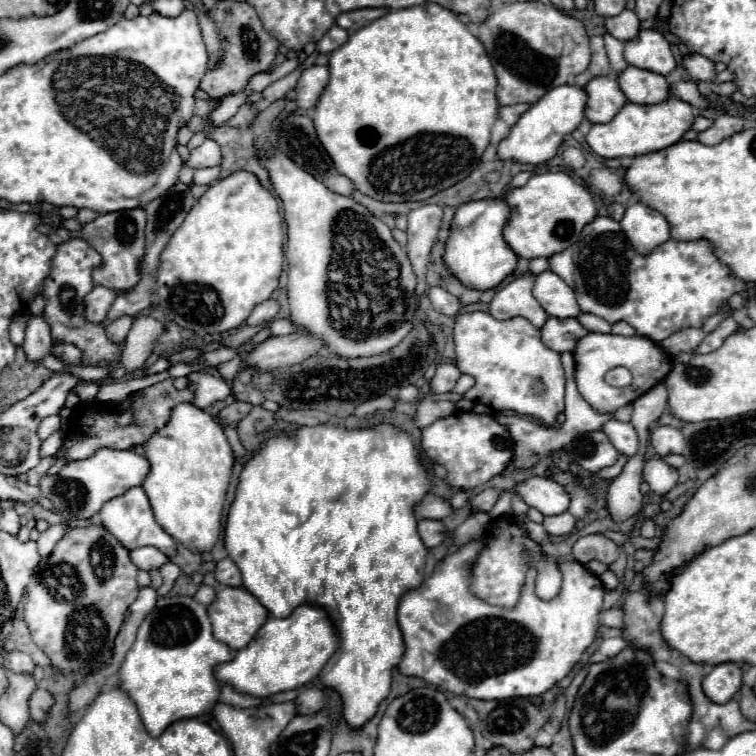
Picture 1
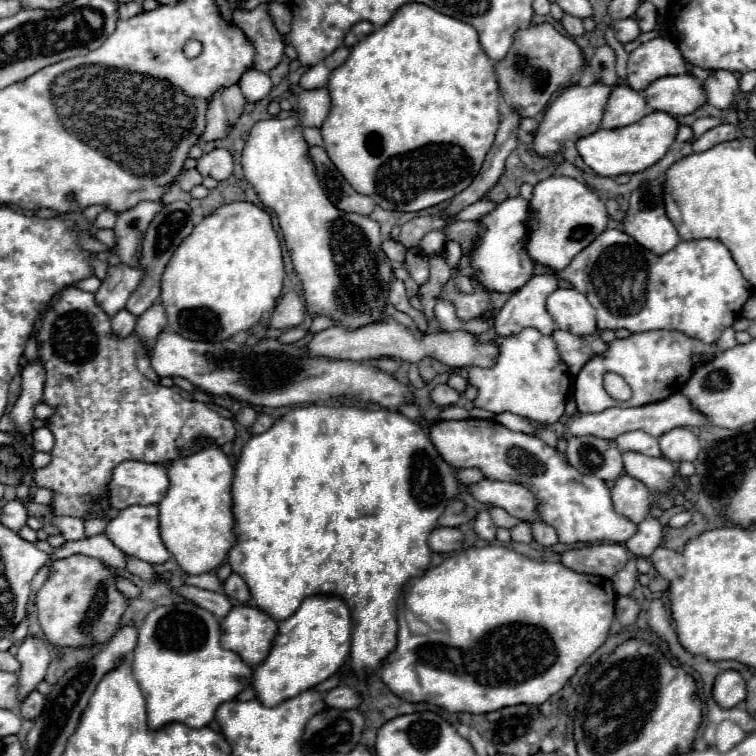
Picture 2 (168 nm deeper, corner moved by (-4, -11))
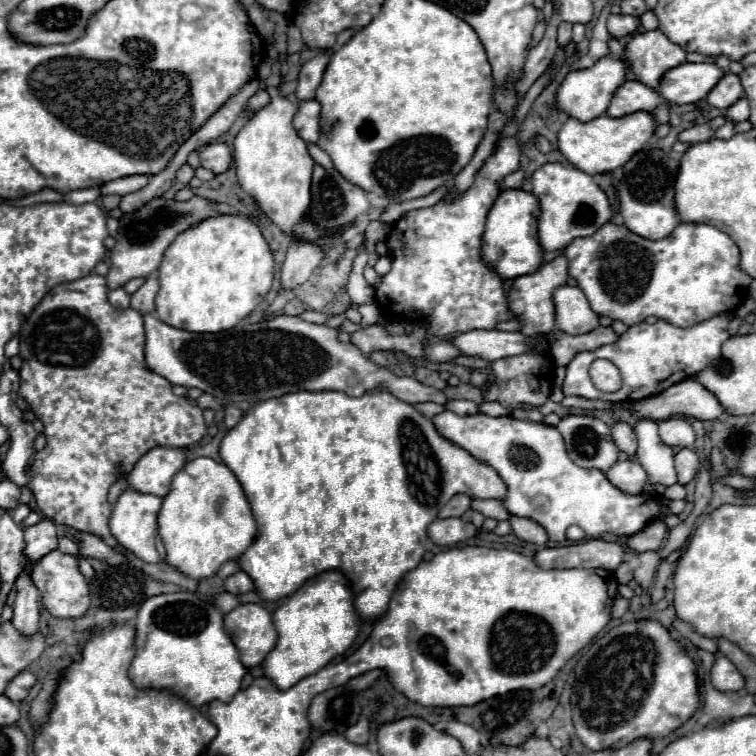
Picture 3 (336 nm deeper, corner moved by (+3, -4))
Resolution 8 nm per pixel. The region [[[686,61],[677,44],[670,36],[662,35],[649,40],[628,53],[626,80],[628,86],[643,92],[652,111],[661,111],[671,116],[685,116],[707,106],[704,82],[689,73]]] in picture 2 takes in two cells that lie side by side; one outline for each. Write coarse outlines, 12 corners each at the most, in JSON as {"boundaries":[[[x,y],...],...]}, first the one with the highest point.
{"boundaries":[[[659,35],[628,53],[628,86],[688,73],[673,39]],[[689,72],[645,89],[652,111],[674,117],[707,106],[704,82]]]}

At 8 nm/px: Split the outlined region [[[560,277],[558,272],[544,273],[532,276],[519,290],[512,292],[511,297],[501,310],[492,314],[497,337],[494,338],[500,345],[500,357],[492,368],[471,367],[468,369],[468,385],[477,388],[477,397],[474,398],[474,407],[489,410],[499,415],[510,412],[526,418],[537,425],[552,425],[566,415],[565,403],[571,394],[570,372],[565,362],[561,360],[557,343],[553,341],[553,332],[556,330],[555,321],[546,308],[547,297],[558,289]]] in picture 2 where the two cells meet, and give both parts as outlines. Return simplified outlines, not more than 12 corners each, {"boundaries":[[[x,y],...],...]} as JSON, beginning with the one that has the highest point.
{"boundaries":[[[558,272],[532,276],[492,314],[497,337],[557,327],[546,308]],[[552,335],[494,338],[468,369],[474,407],[537,425],[566,415],[570,372]]]}

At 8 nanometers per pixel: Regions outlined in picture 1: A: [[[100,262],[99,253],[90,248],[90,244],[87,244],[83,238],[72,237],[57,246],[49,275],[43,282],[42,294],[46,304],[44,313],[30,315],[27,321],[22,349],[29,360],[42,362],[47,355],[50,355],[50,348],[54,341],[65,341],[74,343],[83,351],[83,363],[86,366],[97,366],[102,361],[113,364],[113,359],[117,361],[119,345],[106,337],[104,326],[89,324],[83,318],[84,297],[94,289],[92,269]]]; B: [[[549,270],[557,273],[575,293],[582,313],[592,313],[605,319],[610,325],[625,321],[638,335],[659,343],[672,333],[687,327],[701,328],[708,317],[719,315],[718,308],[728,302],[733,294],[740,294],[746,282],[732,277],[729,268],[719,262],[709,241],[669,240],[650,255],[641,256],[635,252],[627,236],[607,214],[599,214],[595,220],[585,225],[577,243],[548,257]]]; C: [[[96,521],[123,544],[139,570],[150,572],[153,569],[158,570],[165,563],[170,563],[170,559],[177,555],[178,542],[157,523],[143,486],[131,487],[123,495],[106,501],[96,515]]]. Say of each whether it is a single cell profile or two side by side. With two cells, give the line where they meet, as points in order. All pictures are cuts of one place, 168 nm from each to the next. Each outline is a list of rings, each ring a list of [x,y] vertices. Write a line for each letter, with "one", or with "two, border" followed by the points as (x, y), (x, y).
A: two, border (44, 313), (50, 327), (54, 340)
B: one
C: two, border (130, 552), (140, 546), (151, 545), (170, 558)

